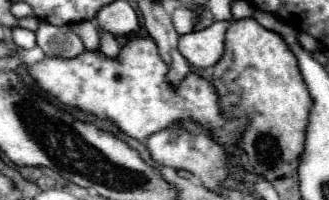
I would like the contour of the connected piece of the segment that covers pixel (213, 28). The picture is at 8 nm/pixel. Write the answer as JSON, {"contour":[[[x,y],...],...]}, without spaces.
{"contour":[[[213,22],[203,30],[183,34],[179,52],[197,68],[209,68],[223,56],[223,42],[229,22]]]}

